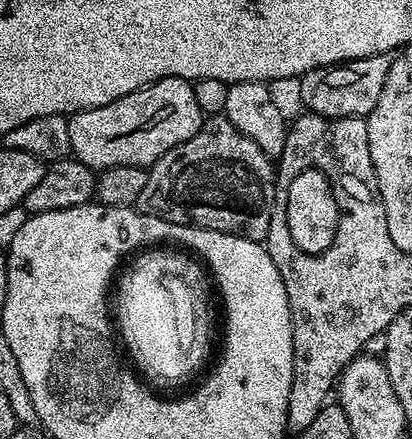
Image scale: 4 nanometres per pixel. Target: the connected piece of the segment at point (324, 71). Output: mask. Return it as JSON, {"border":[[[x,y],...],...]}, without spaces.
{"border":[[[380,54],[309,70],[299,77],[304,109],[317,116],[327,116],[330,120],[346,116],[365,118],[371,113],[373,106],[377,106],[377,98],[381,98],[381,90],[385,86],[391,61],[390,55]]]}

